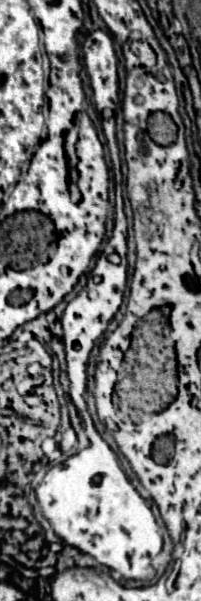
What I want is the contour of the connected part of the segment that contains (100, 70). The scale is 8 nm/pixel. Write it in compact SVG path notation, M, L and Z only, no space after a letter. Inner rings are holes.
M92 30L82 42L82 54L94 102L120 102L116 76L118 60L114 56L112 38L102 30Z

